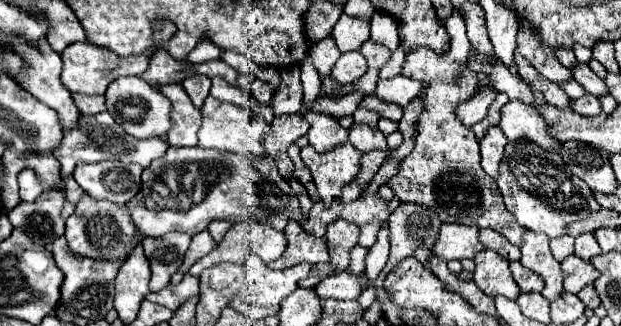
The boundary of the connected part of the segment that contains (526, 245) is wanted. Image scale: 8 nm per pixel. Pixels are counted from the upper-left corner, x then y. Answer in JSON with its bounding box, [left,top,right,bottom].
[519,232,565,300]

